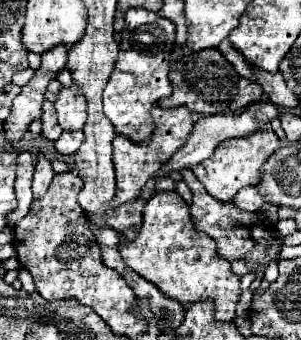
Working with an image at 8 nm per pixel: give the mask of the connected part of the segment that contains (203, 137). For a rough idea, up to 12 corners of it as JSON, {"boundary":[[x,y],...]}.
{"boundary":[[274,103],[200,117],[186,149],[164,165],[194,167],[236,137],[250,137],[278,117]]}

